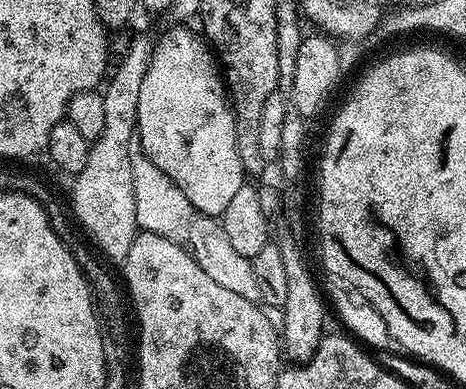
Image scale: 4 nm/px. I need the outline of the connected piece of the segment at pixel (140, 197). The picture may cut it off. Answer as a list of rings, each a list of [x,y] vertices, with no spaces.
[[[133,143],[130,147],[130,175],[134,179],[136,224],[143,232],[166,235],[166,239],[187,247],[202,271],[206,271],[206,275],[210,275],[214,283],[242,295],[242,299],[260,301],[251,260],[234,251],[234,246],[230,244],[230,239],[226,239],[226,231],[220,226],[219,220],[197,211],[190,199],[182,195],[179,187],[165,173],[158,171],[158,167],[154,167],[154,163],[144,154],[144,148],[138,143]]]

